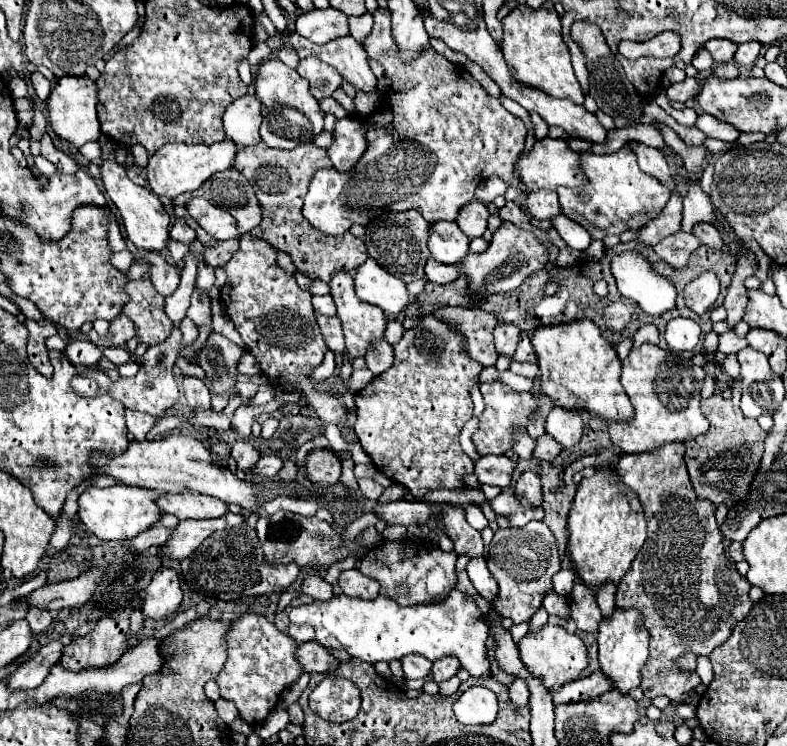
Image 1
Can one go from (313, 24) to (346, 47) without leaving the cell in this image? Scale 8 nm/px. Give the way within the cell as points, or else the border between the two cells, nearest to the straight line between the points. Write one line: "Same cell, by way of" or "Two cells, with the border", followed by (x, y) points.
Two cells, with the border (293, 30), (295, 32), (298, 32), (302, 37), (305, 37), (307, 40), (310, 40), (312, 43), (318, 45), (325, 45), (330, 41), (350, 36)

